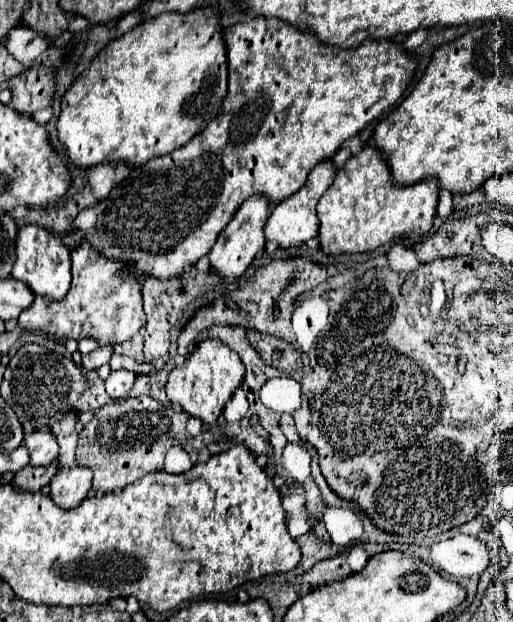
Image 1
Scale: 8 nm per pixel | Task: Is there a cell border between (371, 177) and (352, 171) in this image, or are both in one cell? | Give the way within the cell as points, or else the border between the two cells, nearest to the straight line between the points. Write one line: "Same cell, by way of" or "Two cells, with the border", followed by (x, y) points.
Same cell, by way of (369, 172)

